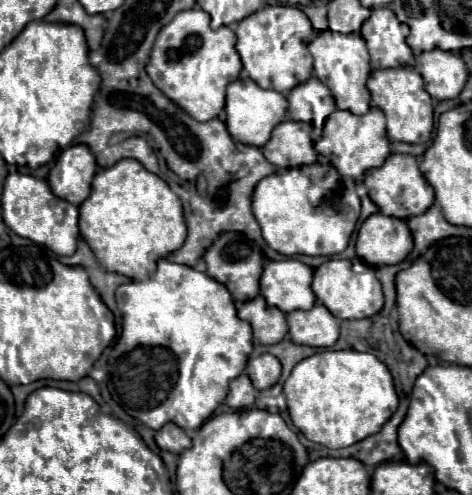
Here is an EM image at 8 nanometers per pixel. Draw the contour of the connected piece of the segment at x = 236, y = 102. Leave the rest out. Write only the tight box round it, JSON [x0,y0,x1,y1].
[226,79,288,147]

